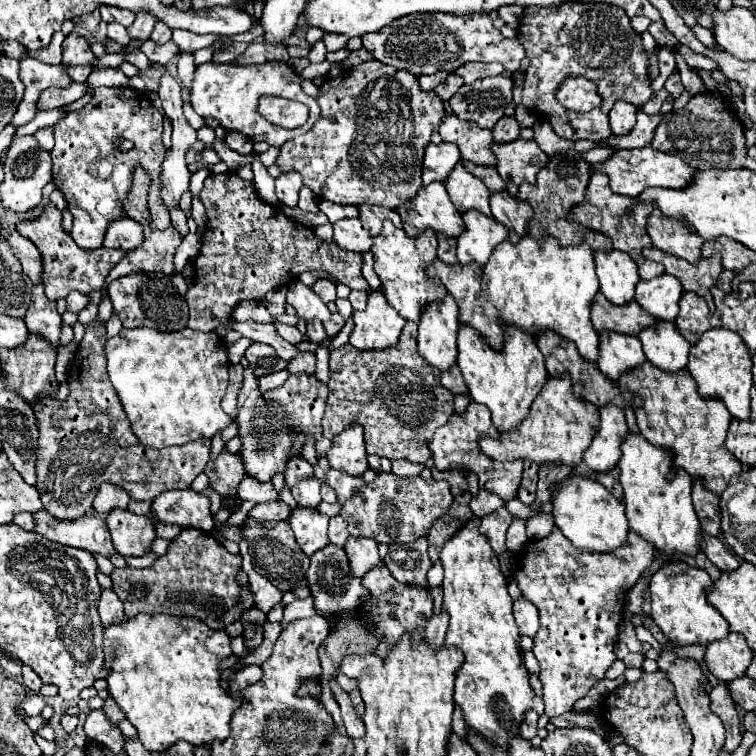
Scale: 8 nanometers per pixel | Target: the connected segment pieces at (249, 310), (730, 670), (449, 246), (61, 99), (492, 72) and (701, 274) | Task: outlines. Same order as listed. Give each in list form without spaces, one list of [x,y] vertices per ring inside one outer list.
[[[244,301],[238,305],[238,309],[234,309],[232,313],[234,321],[258,321],[258,323],[268,323],[268,319],[272,319],[272,315],[268,313],[268,309],[264,307],[264,303],[256,303],[256,301]]]
[[[728,633],[722,641],[714,641],[706,647],[706,669],[720,681],[732,681],[746,673],[754,653],[746,639],[738,633]]]
[[[438,235],[438,259],[442,259],[448,265],[454,265],[456,259],[456,239],[450,239],[446,235]]]
[[[70,83],[64,89],[60,89],[60,87],[48,87],[46,91],[42,91],[36,107],[38,107],[38,111],[58,109],[58,107],[64,107],[64,105],[74,103],[84,93],[86,93],[86,83]]]
[[[466,63],[454,73],[464,77],[466,83],[474,83],[482,77],[495,77],[505,71],[505,68],[499,63]]]
[[[650,247],[650,249],[644,249],[644,257],[652,259],[656,263],[662,263],[666,273],[674,275],[686,291],[698,293],[700,297],[706,299],[708,307],[714,309],[710,287],[716,285],[716,279],[722,271],[722,261],[720,261],[718,253],[714,253],[712,257],[702,257],[698,263],[688,263],[670,253],[662,253],[660,249]]]

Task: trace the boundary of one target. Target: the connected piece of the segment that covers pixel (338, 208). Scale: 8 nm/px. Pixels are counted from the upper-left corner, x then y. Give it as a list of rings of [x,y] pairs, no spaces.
[[[320,201],[320,211],[328,217],[330,223],[336,223],[346,217],[358,217],[356,205],[334,205],[332,201]]]

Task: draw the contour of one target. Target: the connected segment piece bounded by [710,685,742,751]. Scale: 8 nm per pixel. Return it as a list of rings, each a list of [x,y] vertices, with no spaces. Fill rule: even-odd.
[[[718,685],[710,691],[710,709],[714,715],[718,715],[726,729],[726,749],[734,751],[740,745],[742,733],[740,733],[740,717],[734,707],[734,701],[730,697],[730,691],[726,685]]]

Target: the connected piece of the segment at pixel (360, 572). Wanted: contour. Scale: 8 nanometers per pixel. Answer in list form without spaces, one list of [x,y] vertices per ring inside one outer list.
[[[348,537],[344,549],[346,549],[346,555],[350,559],[350,571],[356,577],[364,577],[368,569],[372,569],[372,567],[376,567],[380,563],[378,545],[376,545],[374,539]]]

